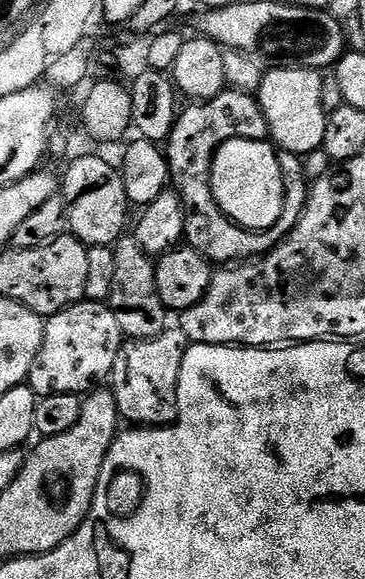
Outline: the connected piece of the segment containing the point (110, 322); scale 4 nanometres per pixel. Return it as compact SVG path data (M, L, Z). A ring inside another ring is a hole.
M84 300L45 321L45 338L33 360L27 384L38 398L64 393L88 394L110 376L123 334L108 304Z

